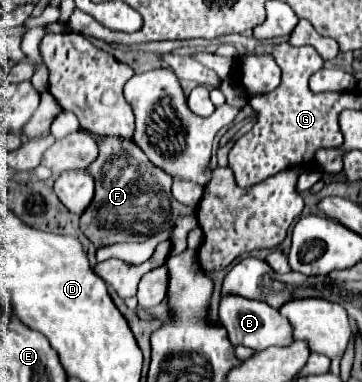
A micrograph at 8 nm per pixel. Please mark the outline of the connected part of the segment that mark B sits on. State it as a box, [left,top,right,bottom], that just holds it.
[218,294,292,350]

